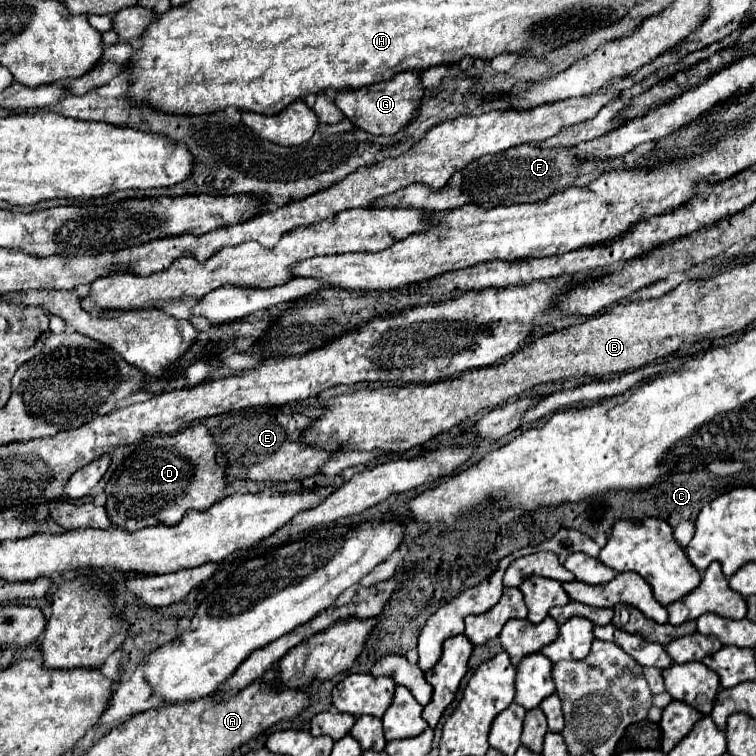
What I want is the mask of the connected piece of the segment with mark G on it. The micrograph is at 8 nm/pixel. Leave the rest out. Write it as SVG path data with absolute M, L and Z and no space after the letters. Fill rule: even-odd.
M404 71L394 75L390 81L380 81L360 89L344 89L336 95L336 105L340 111L358 127L372 135L396 135L414 123L418 115L420 101L424 97L424 87L420 75L414 71Z

